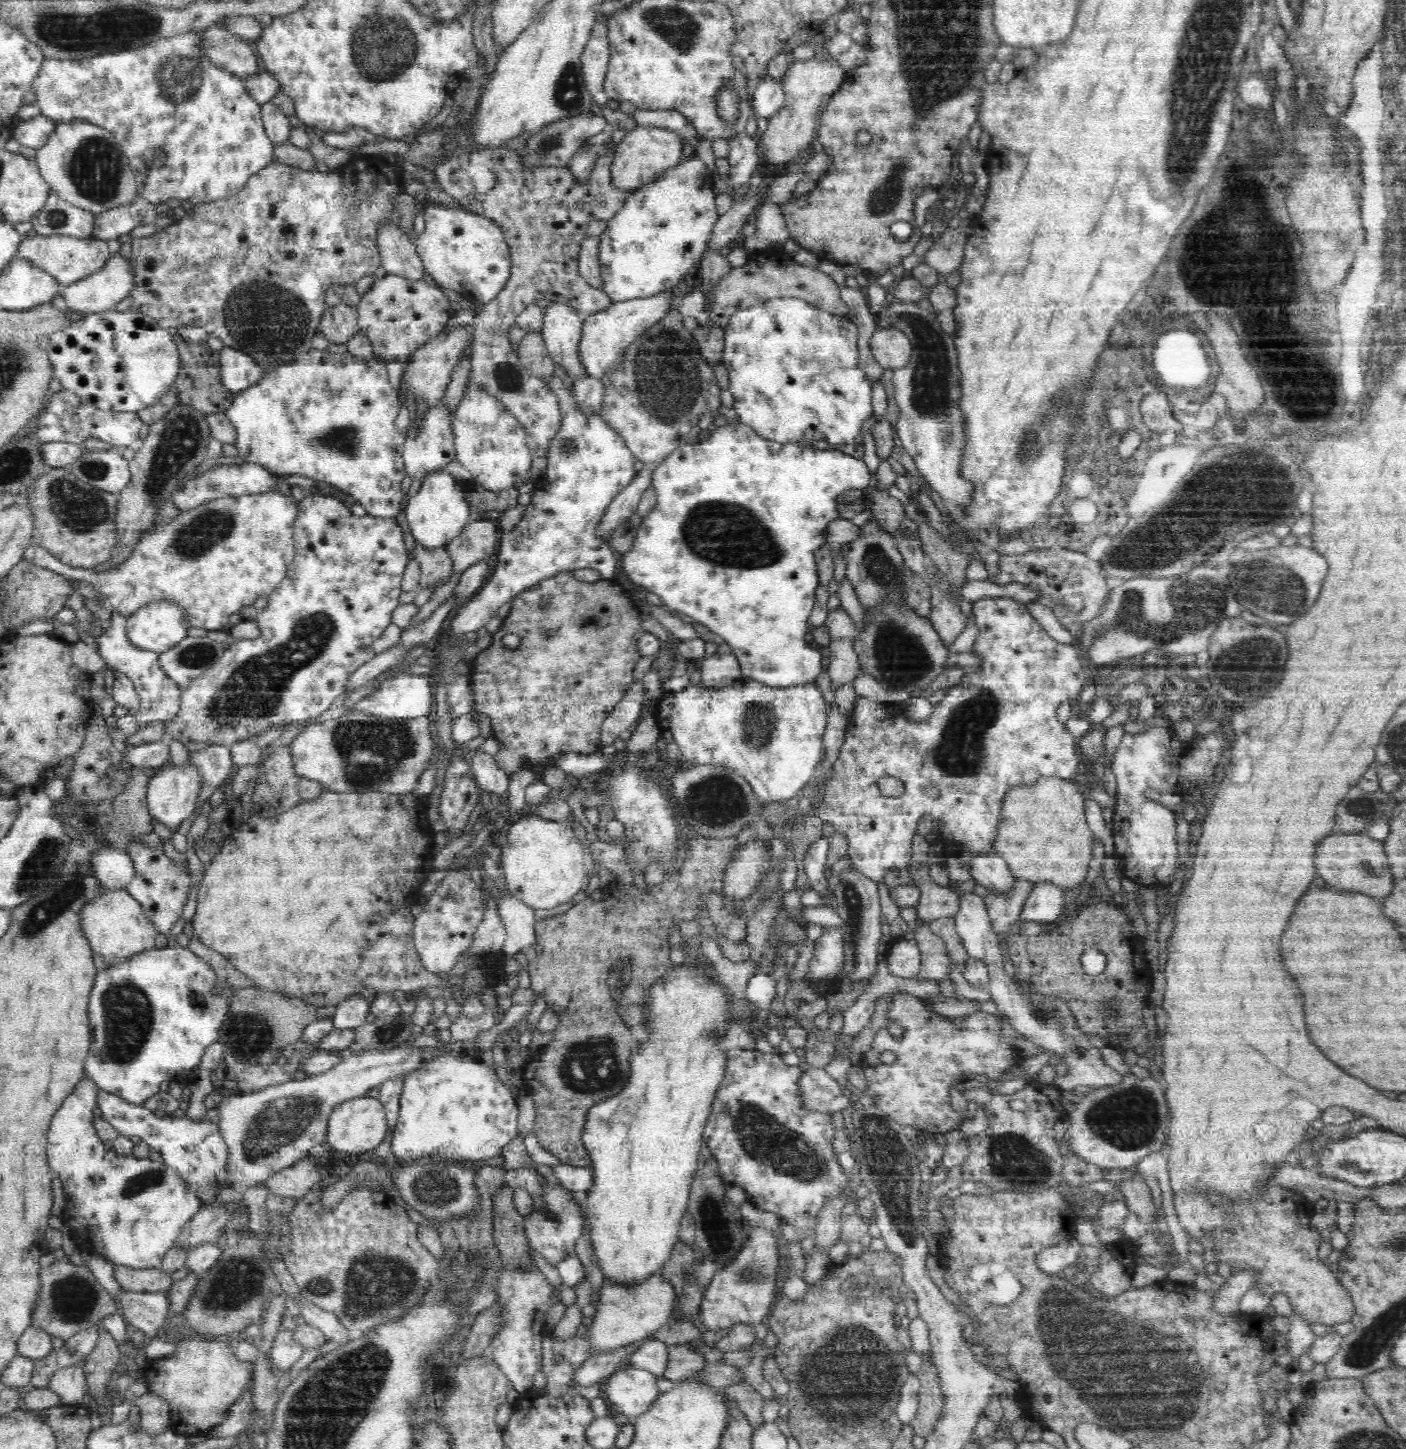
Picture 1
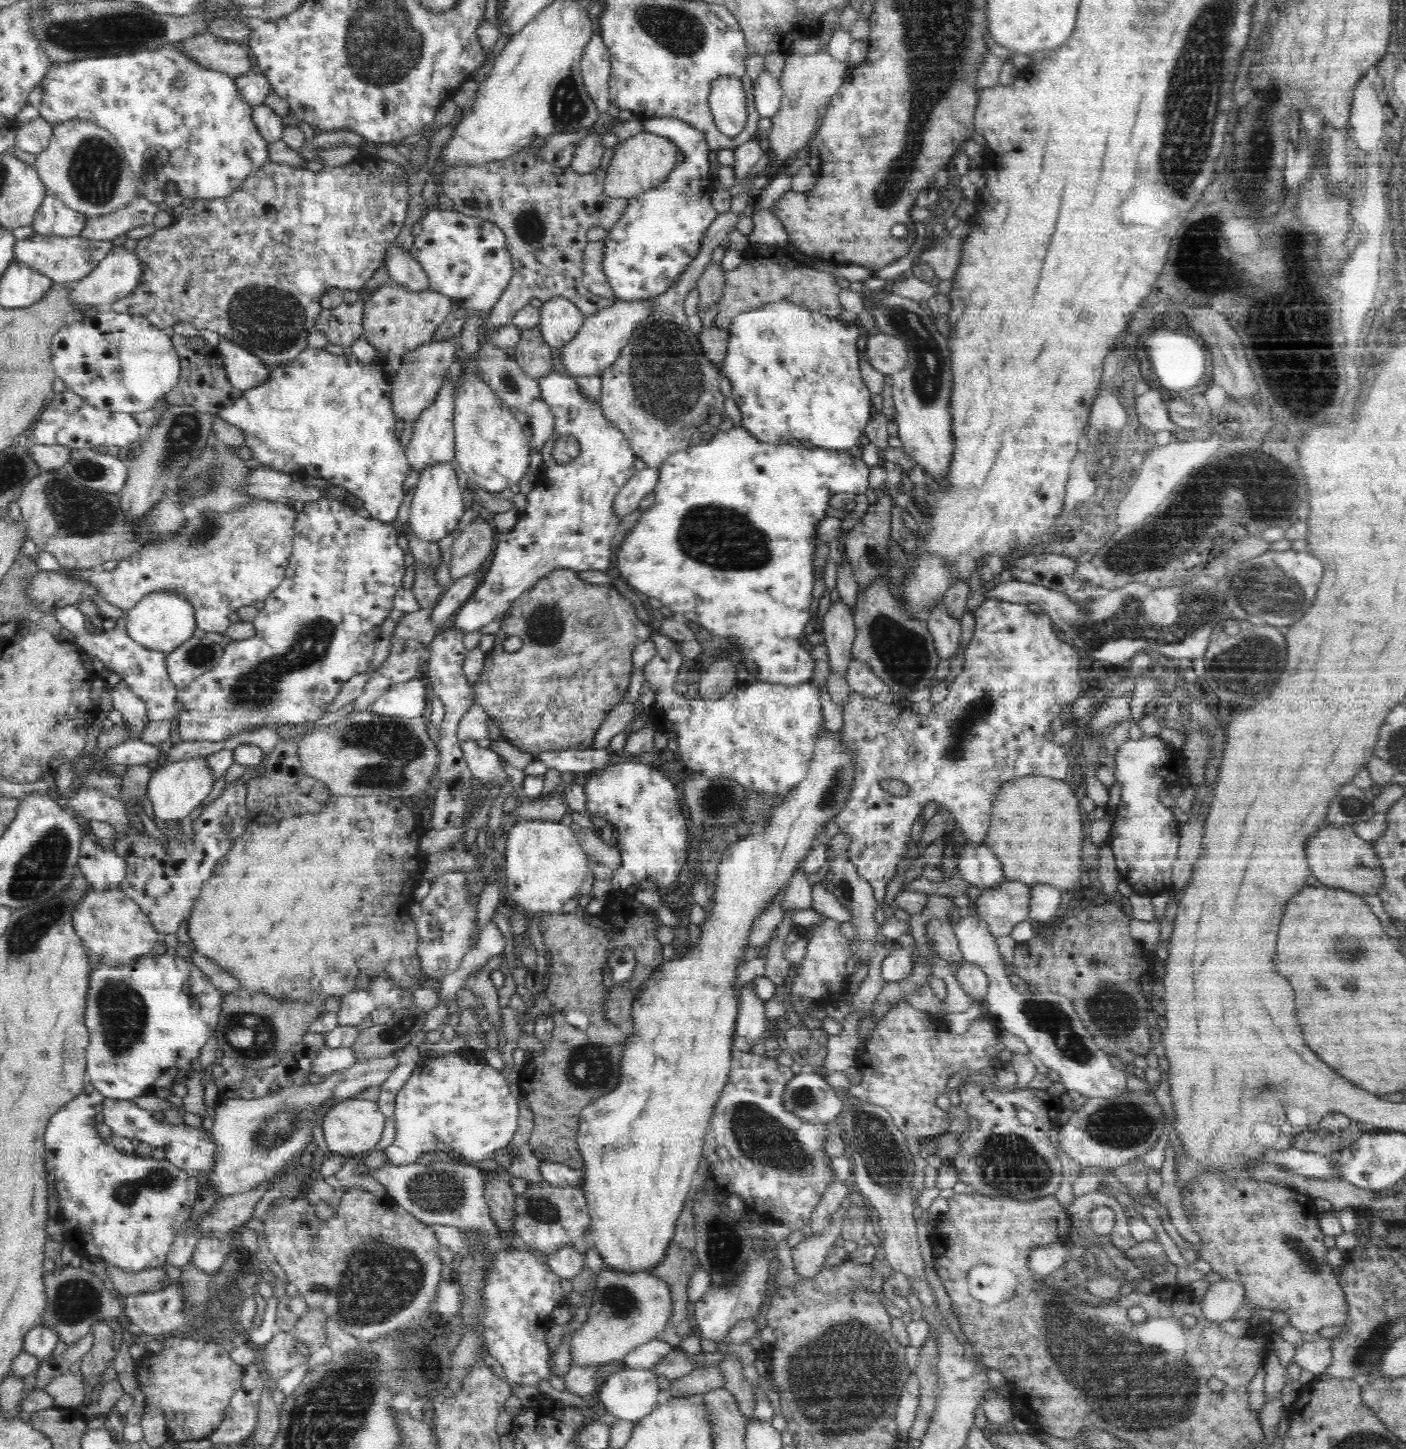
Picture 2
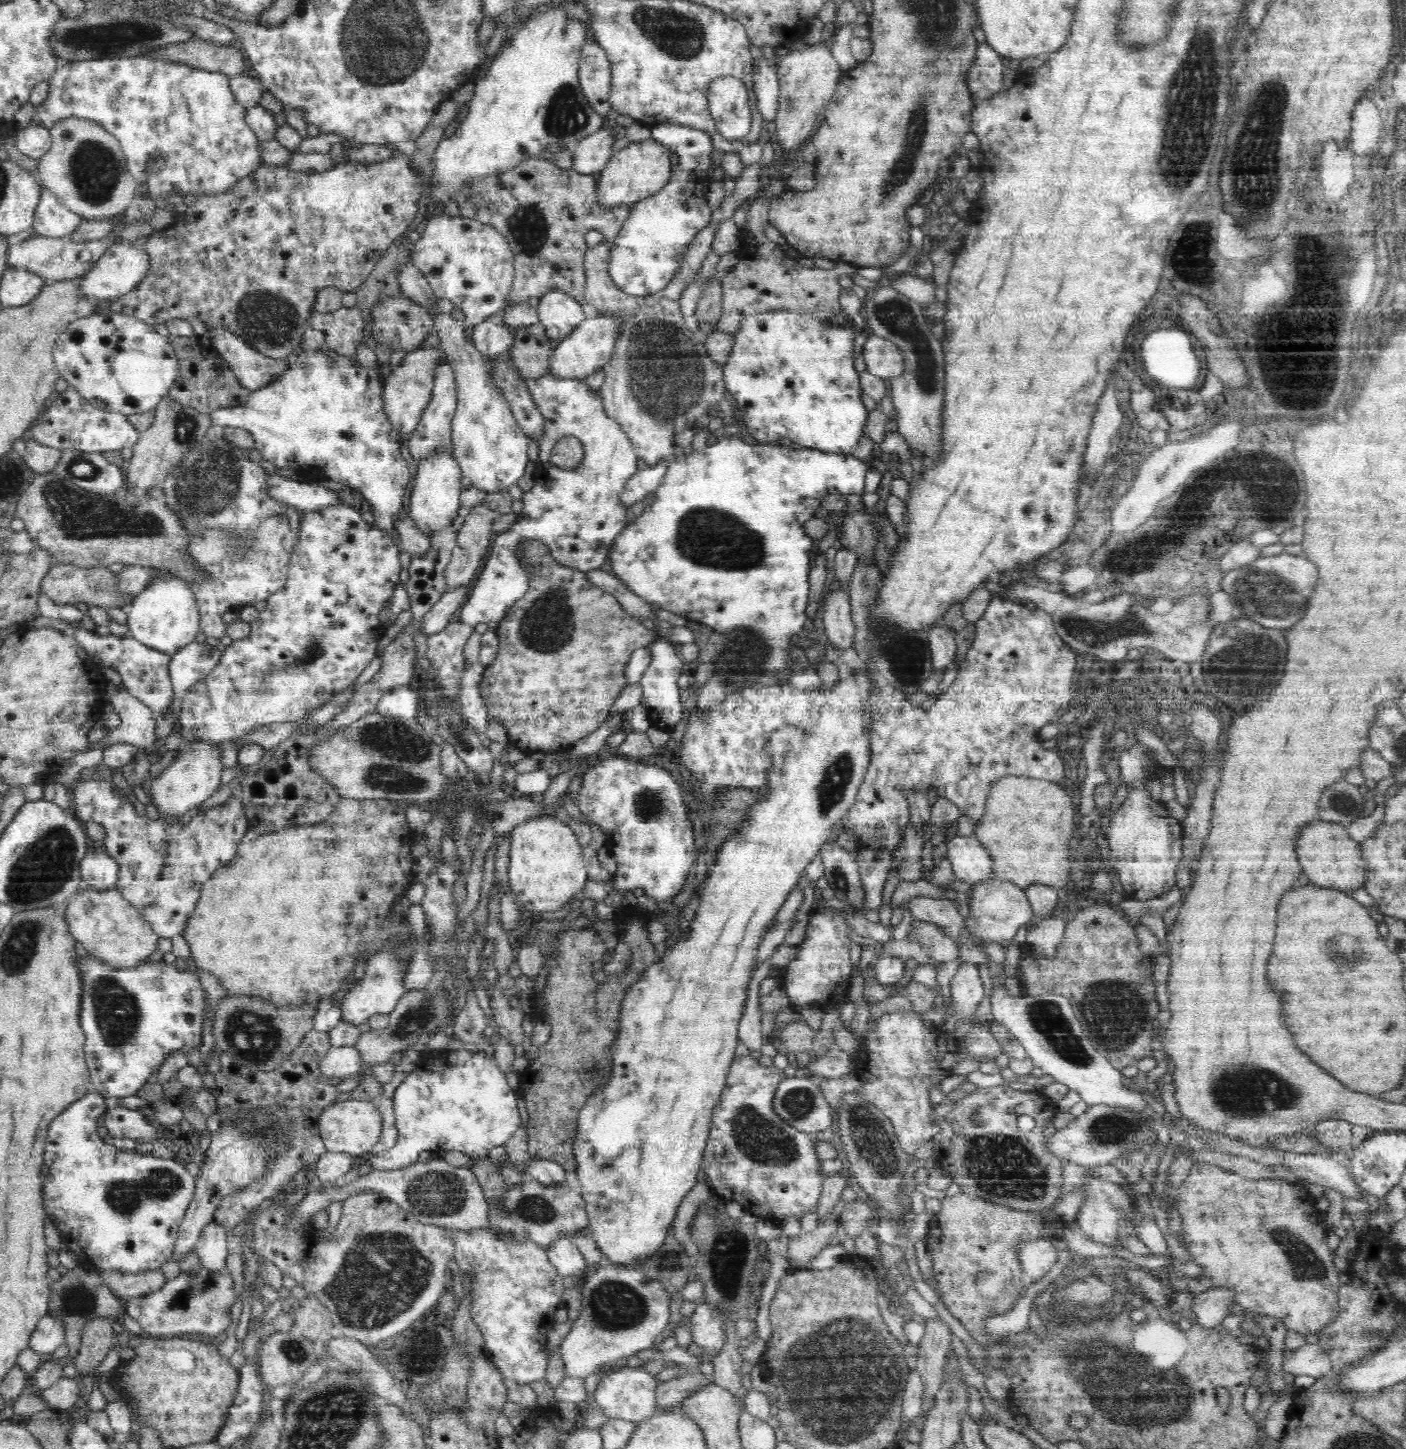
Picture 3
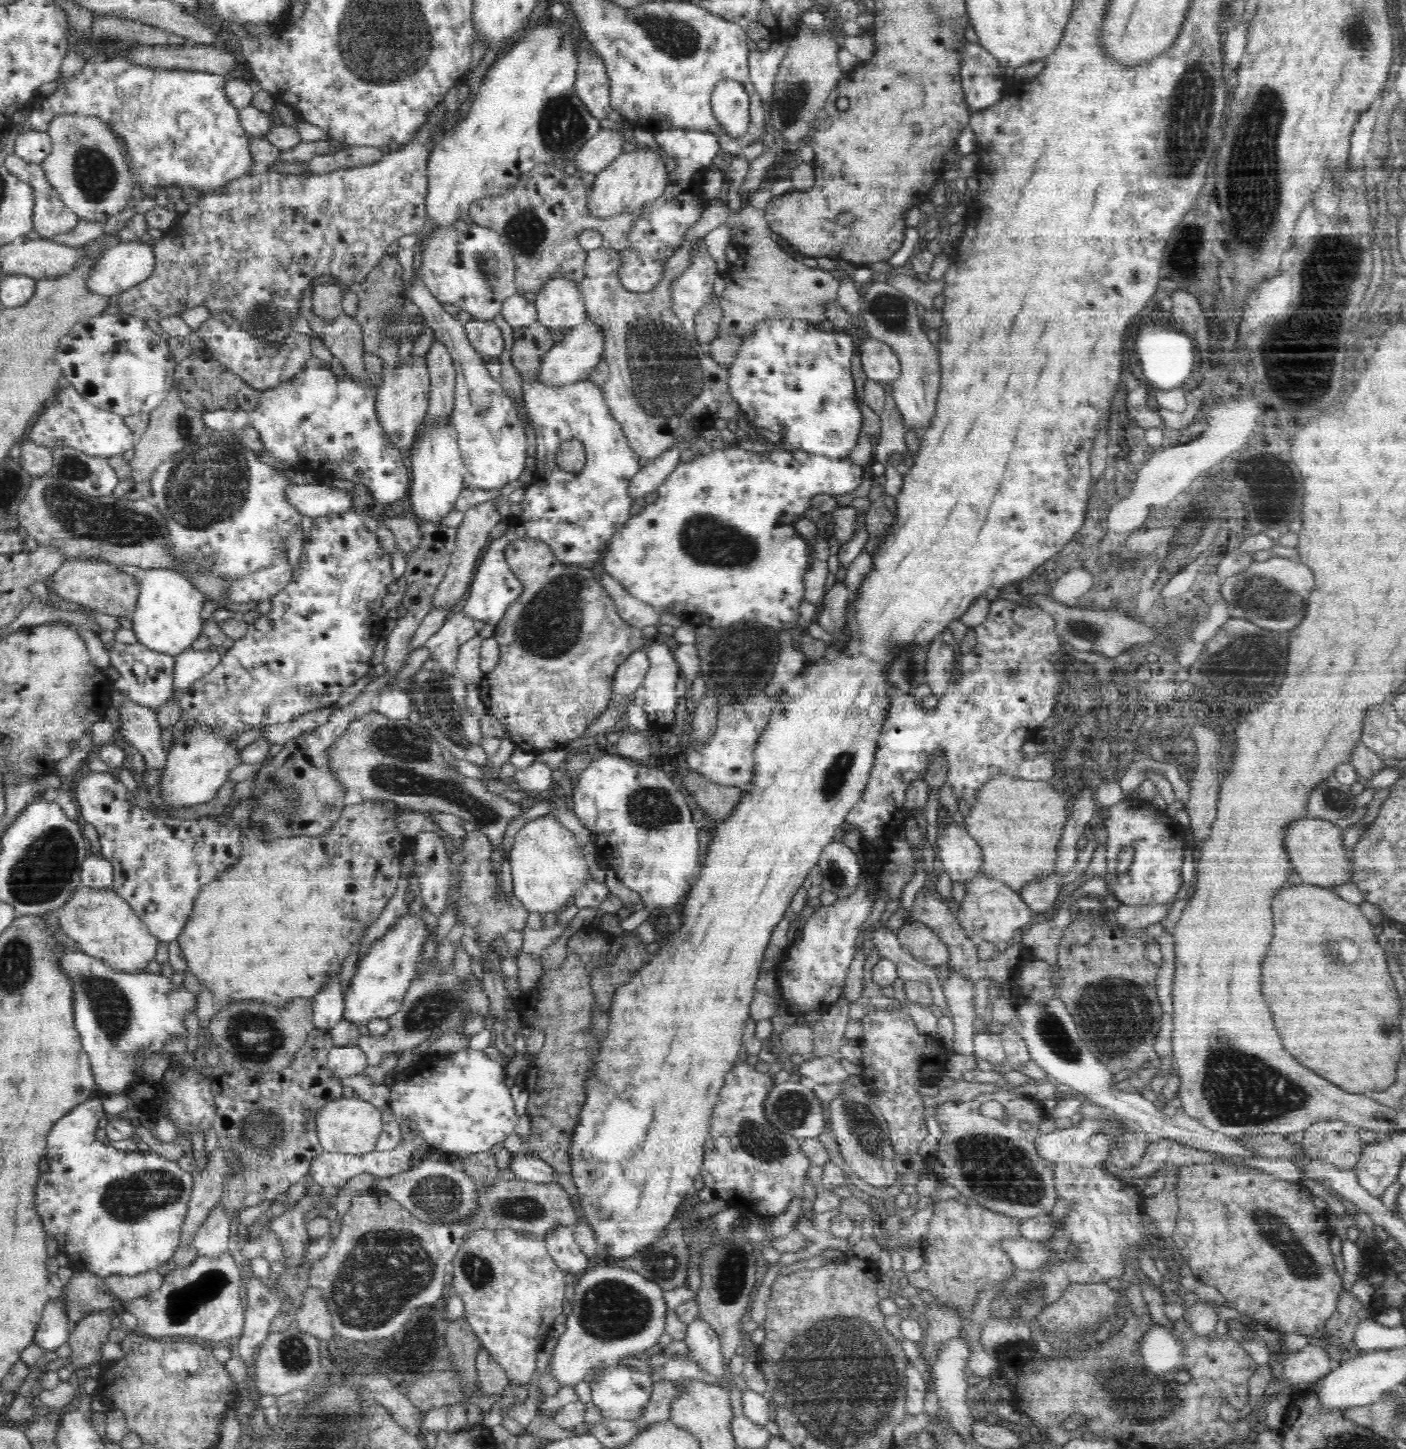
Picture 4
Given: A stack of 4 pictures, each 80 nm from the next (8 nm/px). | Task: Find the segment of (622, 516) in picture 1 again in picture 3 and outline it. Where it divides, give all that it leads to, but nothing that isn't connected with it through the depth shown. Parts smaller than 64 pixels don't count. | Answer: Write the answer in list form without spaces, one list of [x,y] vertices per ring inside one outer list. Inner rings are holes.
[[[662,459],[655,465],[648,465],[648,468],[638,470],[630,477],[625,490],[620,494],[620,501],[628,508],[642,501],[647,494],[654,493],[663,482],[667,468],[667,459]]]

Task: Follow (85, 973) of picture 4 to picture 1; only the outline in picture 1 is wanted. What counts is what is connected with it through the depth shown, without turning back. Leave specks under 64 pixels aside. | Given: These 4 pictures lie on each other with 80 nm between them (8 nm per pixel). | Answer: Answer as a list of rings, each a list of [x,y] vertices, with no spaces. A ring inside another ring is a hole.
[[[178,945],[174,948],[167,946],[163,949],[150,948],[150,950],[144,950],[144,952],[140,952],[140,954],[130,958],[127,962],[121,963],[120,965],[112,965],[107,970],[100,970],[96,974],[89,996],[88,1016],[92,1038],[89,1042],[89,1053],[85,1058],[85,1076],[92,1079],[101,1090],[115,1094],[135,1106],[143,1106],[144,1100],[150,1098],[150,1096],[154,1096],[159,1091],[161,1082],[180,1080],[184,1084],[192,1083],[197,1077],[195,1068],[200,1064],[204,1050],[210,1044],[217,1041],[221,1026],[227,1020],[229,1013],[230,1001],[234,989],[228,986],[221,987],[220,992],[216,994],[214,992],[216,990],[216,982],[216,975],[210,965],[206,964],[197,955],[194,955],[190,949],[182,949]]]

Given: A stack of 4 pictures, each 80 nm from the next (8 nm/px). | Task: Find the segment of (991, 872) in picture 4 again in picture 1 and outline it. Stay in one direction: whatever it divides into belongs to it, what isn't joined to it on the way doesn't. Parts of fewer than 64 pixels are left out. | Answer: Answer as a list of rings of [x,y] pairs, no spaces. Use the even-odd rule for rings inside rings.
[[[1042,777],[1031,785],[1008,790],[1002,801],[994,851],[1008,863],[1014,879],[1053,882],[1064,890],[1085,881],[1093,858],[1094,834],[1086,822],[1084,800],[1073,782],[1058,777]]]

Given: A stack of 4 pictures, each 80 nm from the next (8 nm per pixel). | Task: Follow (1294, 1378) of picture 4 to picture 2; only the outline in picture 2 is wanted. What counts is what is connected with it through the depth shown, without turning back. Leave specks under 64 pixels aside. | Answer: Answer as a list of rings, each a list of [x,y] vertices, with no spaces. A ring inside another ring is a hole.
[[[1321,1338],[1318,1342],[1308,1340],[1296,1348],[1294,1362],[1316,1377],[1326,1374],[1332,1360],[1332,1341]]]

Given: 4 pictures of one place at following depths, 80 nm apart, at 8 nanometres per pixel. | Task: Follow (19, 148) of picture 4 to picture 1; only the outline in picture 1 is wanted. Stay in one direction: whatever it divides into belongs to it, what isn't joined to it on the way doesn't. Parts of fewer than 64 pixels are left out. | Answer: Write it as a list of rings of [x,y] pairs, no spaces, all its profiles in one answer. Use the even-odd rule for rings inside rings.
[[[42,114],[26,121],[19,121],[12,127],[12,136],[19,142],[22,148],[40,149],[48,142],[48,138],[54,132],[57,121]]]

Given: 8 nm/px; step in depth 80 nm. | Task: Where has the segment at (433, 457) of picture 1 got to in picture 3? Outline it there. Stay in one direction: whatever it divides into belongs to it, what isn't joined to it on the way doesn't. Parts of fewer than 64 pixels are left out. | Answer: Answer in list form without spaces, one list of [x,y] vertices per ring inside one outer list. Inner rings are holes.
[[[447,361],[442,362],[442,364],[436,368],[436,378],[434,380],[432,398],[430,399],[427,408],[424,410],[422,419],[420,420],[416,431],[412,433],[411,437],[408,439],[410,454],[416,462],[433,455],[433,452],[436,452],[436,449],[452,450],[452,420],[454,419],[456,408],[457,387],[453,369]]]

